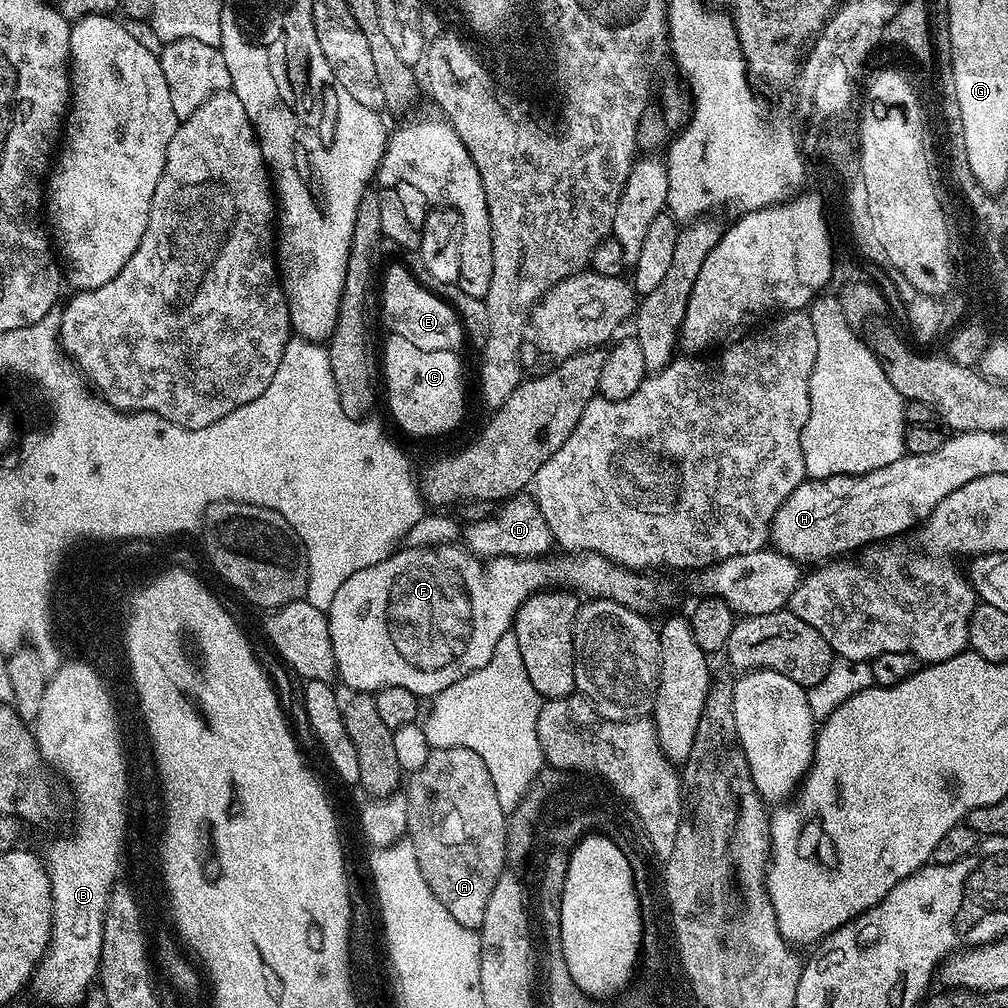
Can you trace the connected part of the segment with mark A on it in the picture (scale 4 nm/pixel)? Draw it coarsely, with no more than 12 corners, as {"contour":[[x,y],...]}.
{"contour":[[469,748],[407,777],[426,886],[479,930],[509,817]]}

